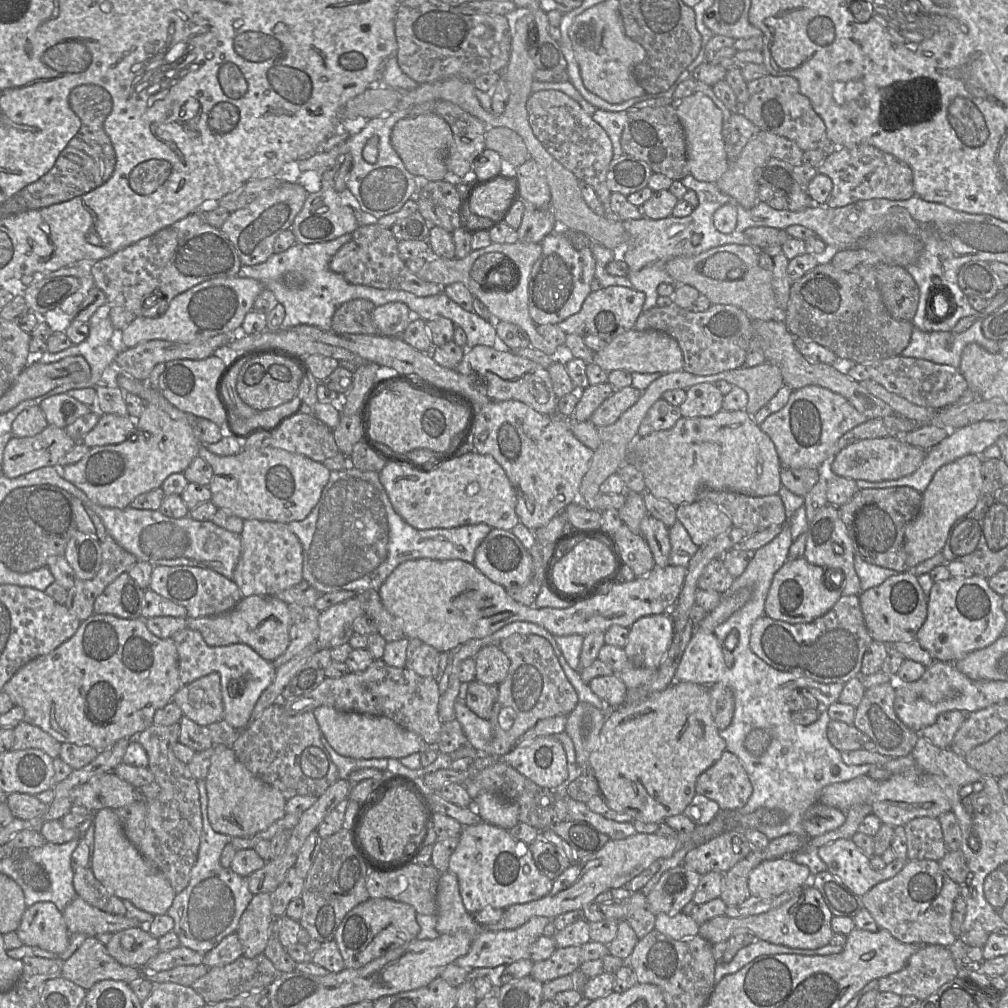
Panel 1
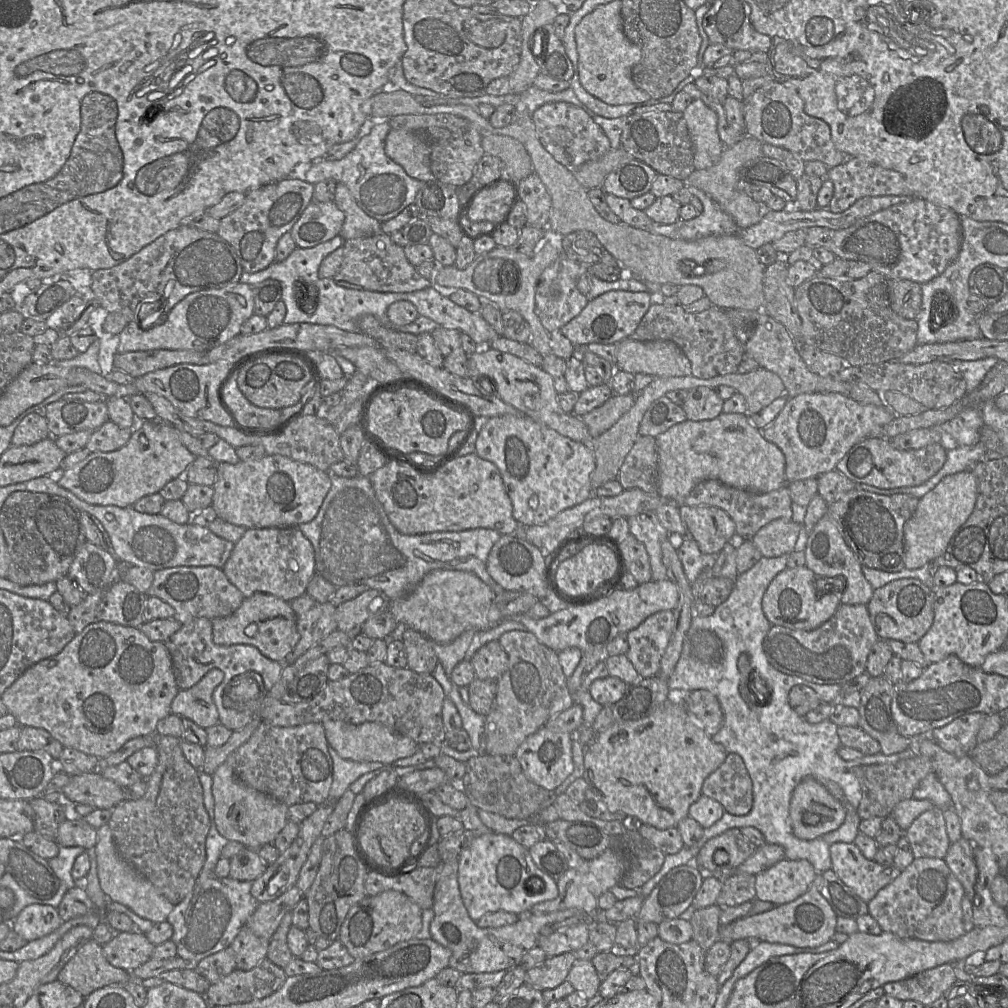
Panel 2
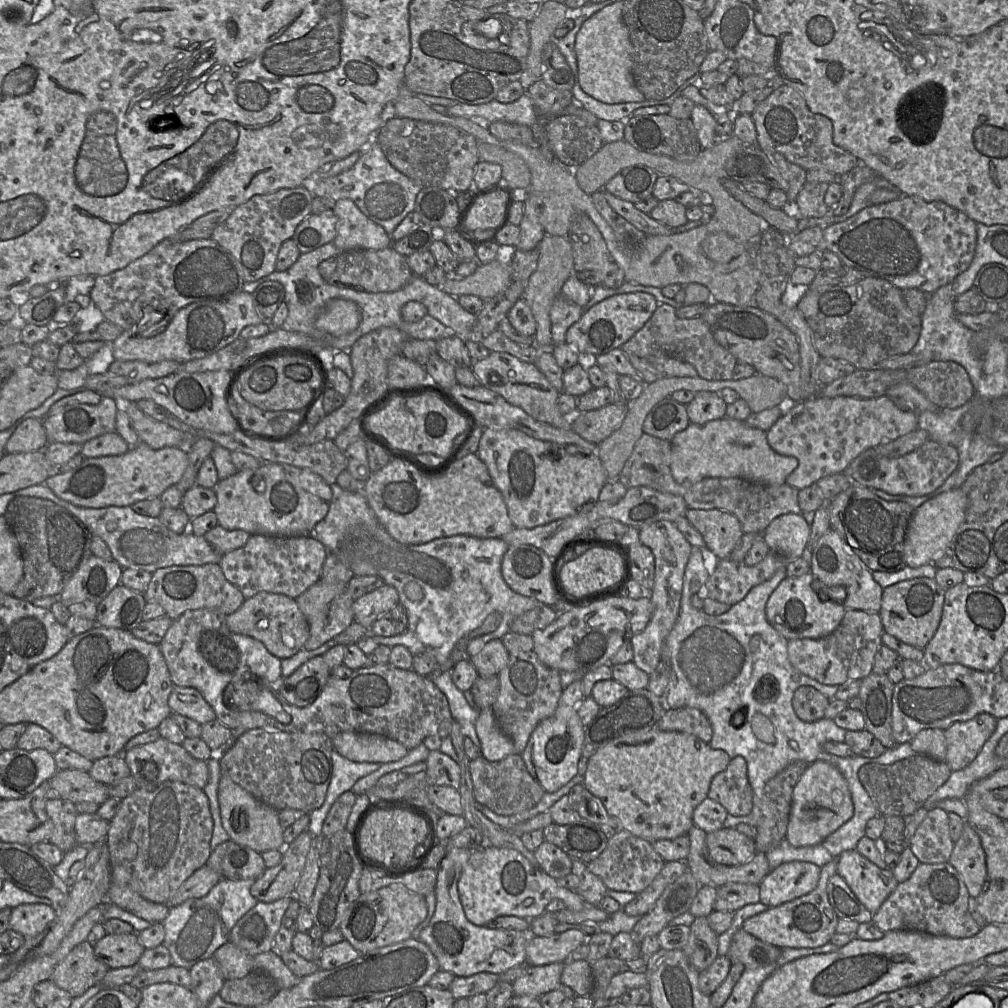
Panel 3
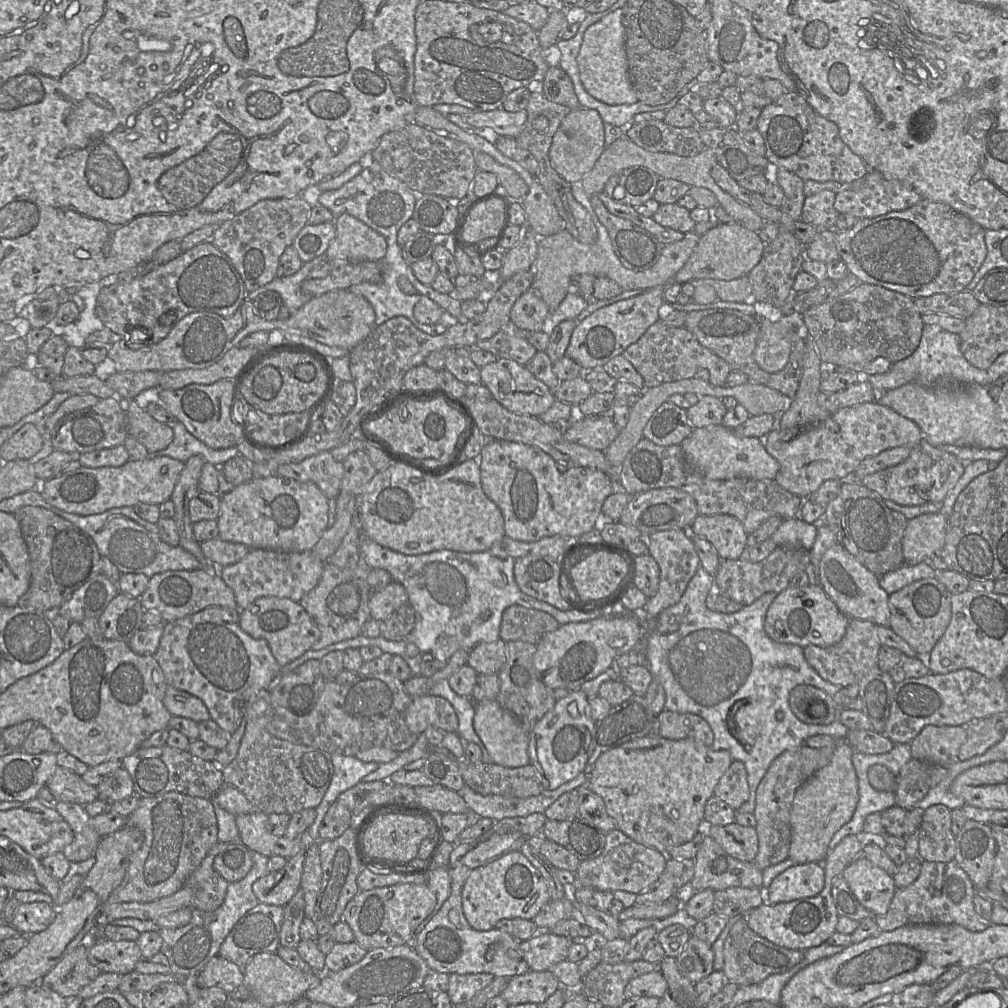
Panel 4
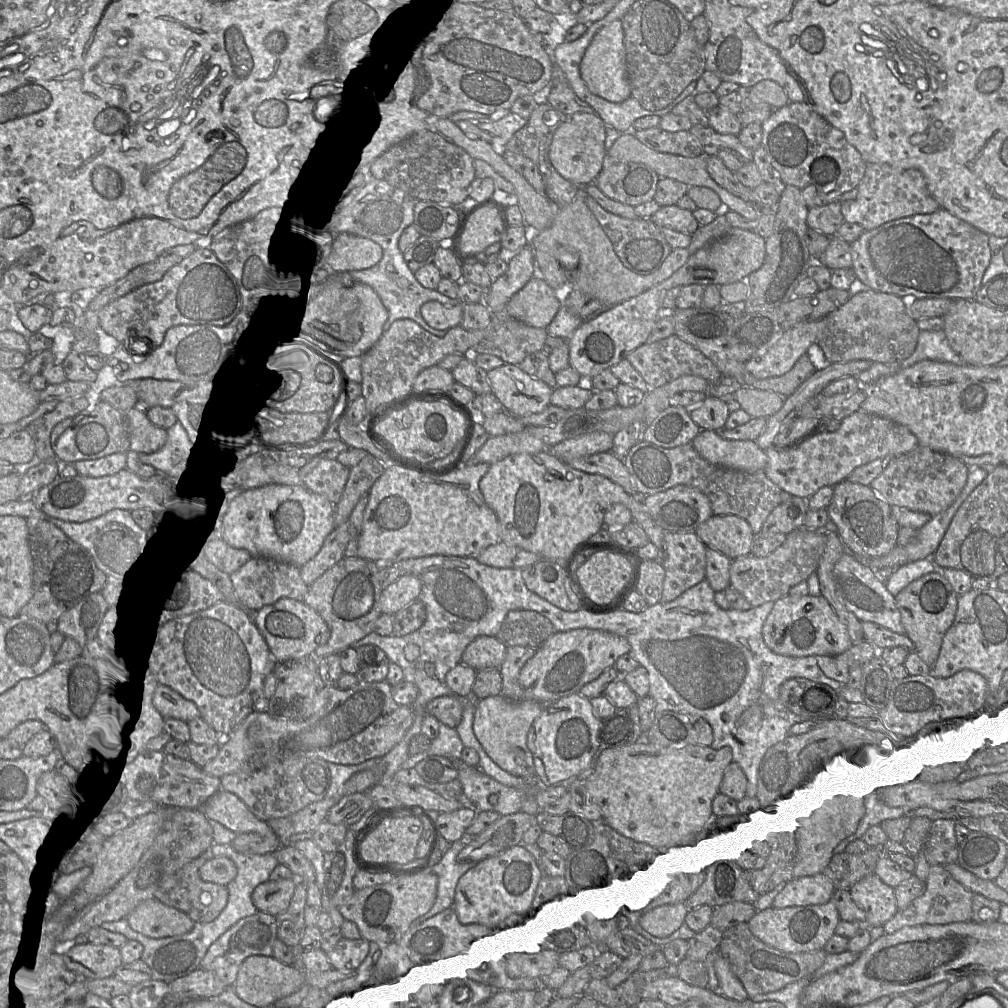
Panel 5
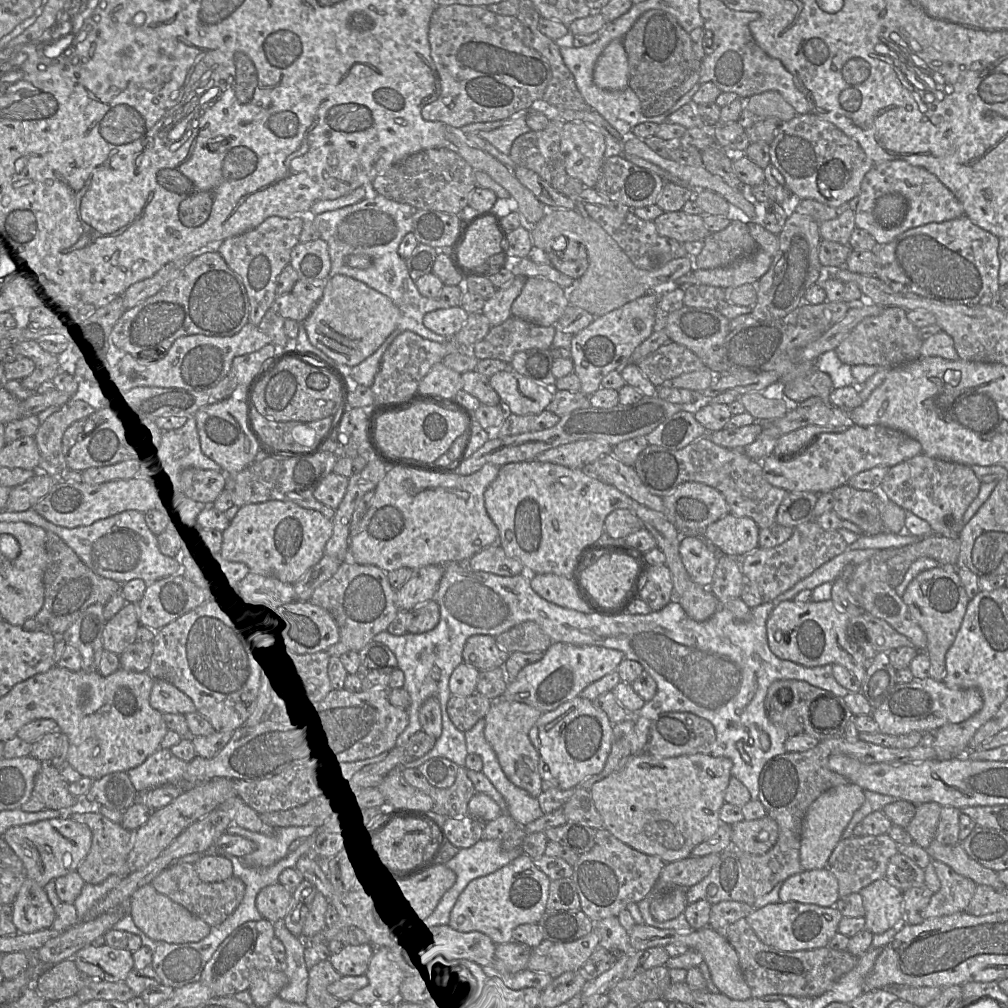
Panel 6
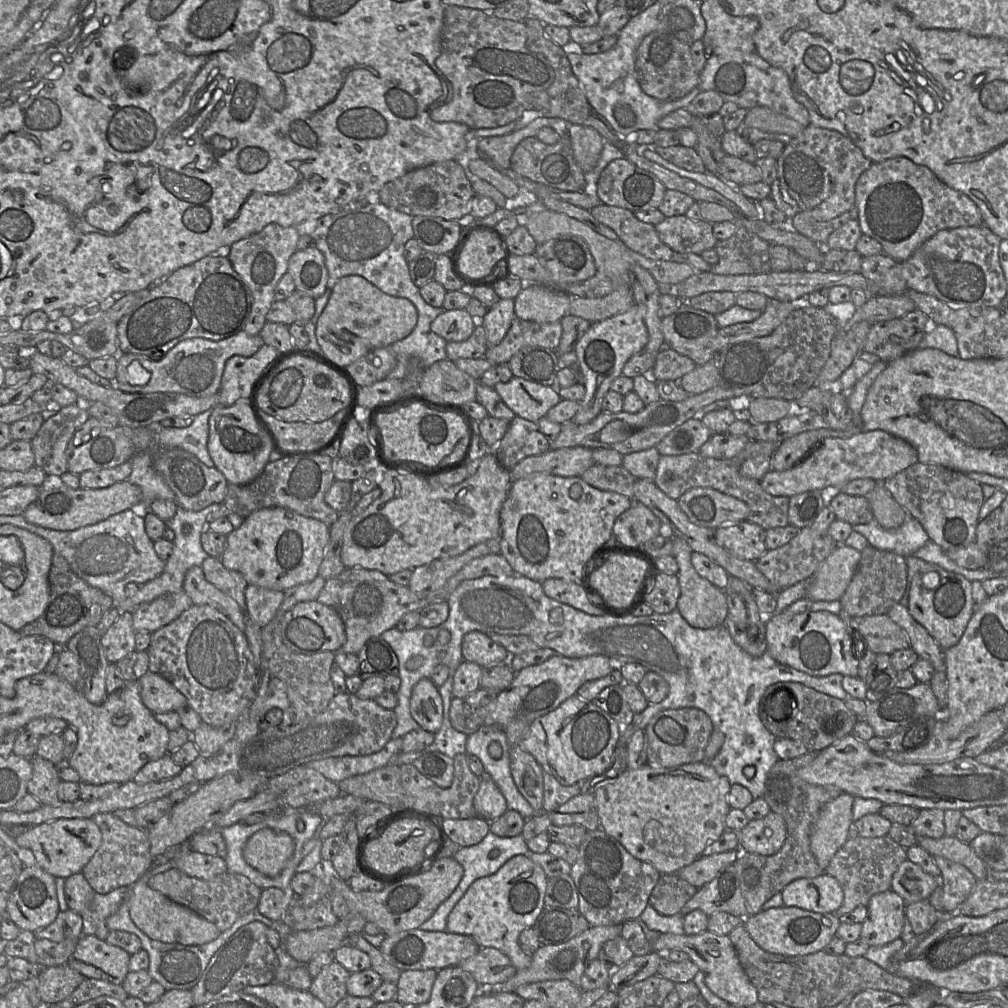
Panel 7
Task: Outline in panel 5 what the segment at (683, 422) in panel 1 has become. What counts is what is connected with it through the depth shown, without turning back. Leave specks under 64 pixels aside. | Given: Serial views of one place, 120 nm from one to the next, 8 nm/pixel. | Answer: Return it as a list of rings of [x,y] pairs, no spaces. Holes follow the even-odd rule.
[[[701,430],[692,440],[699,455],[711,464],[754,473],[765,469],[768,457],[755,441],[727,440],[719,432]]]

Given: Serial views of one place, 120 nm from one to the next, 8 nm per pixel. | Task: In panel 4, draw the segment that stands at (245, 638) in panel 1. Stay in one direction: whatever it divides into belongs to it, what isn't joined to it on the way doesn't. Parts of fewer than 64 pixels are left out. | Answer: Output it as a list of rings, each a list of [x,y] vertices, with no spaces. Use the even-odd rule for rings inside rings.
[[[258,598],[247,608],[240,610],[239,625],[254,639],[266,640],[281,667],[301,657],[320,637],[320,630],[313,618],[299,602],[289,598]]]

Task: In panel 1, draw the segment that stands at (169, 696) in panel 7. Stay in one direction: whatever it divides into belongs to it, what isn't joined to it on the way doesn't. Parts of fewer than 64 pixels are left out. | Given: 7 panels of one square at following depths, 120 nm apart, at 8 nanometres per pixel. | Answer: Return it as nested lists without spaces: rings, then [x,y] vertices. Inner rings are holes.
[[[217,672],[182,685],[173,700],[187,716],[202,726],[223,719],[224,705],[221,694],[221,678]]]

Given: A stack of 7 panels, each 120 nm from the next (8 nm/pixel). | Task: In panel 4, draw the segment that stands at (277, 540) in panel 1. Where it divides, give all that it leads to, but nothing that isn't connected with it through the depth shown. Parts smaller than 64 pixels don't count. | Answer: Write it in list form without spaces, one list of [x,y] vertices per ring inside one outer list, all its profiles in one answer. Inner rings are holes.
[[[250,549],[238,562],[219,568],[219,574],[233,591],[237,608],[243,610],[261,597],[289,598],[299,602],[318,584],[325,563],[312,550],[281,552],[268,549]]]

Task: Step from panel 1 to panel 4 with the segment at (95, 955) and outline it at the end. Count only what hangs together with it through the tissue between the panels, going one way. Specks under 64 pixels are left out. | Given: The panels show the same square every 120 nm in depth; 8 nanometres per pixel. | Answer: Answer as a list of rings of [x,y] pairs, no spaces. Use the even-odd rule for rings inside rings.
[[[80,944],[51,969],[40,984],[70,1000],[101,971],[88,960],[88,945]]]

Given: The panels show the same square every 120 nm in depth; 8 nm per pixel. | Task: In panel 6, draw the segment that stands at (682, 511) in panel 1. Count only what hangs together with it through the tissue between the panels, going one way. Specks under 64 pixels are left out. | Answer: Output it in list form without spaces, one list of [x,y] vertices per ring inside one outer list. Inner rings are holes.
[[[730,514],[710,524],[702,537],[720,555],[740,559],[759,547],[760,528],[750,518]]]

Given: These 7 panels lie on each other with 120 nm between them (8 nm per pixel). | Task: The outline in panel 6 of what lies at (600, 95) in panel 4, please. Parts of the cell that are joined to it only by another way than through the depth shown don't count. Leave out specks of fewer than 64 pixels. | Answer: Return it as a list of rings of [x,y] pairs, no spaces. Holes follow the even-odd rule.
[[[623,39],[611,41],[603,50],[594,66],[593,81],[606,90],[629,87],[629,65]]]

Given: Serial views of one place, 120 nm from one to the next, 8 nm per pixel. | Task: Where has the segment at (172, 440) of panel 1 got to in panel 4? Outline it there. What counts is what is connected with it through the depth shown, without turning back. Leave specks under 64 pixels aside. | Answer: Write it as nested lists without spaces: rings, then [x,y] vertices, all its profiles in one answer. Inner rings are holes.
[[[150,455],[144,460],[130,459],[120,467],[81,466],[67,474],[41,481],[41,494],[51,505],[77,515],[94,515],[112,508],[137,504],[160,505],[171,499],[185,464],[167,456]]]

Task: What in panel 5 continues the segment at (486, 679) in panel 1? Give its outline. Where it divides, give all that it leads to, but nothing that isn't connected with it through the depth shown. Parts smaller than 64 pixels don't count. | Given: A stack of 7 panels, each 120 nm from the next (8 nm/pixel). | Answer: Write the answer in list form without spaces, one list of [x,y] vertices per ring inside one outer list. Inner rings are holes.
[[[478,636],[466,647],[461,662],[478,671],[500,669],[506,651],[507,646],[496,636]]]

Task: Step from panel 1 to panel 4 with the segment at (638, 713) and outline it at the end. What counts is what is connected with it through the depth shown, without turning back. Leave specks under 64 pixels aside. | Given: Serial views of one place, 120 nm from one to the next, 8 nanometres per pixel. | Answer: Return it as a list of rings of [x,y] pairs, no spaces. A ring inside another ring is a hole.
[[[645,736],[602,753],[587,787],[602,798],[616,829],[639,844],[667,853],[704,831],[705,805],[732,762],[728,751],[713,751],[694,739]]]

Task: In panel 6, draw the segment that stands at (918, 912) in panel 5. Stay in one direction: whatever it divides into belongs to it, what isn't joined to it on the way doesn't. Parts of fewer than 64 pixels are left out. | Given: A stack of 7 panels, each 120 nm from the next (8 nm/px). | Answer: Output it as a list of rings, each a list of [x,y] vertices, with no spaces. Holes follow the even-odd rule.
[[[932,861],[932,866],[941,886],[921,911],[921,917],[925,920],[966,911],[977,884],[940,861]]]

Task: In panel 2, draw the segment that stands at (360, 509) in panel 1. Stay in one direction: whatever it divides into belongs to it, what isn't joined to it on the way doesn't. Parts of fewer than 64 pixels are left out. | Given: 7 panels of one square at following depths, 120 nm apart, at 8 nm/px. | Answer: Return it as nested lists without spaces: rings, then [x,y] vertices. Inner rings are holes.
[[[329,472],[331,487],[316,517],[297,528],[311,542],[315,552],[316,574],[336,586],[365,585],[384,592],[390,600],[405,596],[431,571],[438,569],[461,570],[476,574],[495,593],[505,589],[487,571],[487,559],[493,545],[501,534],[488,528],[463,531],[441,531],[419,535],[404,535],[389,521],[383,506],[378,501],[369,477],[340,477]]]

